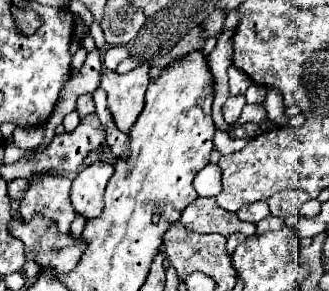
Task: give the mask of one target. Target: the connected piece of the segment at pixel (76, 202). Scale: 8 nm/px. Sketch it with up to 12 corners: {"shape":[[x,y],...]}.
{"shape":[[86,166],[72,182],[74,210],[92,218],[102,212],[102,196],[114,168]]}

